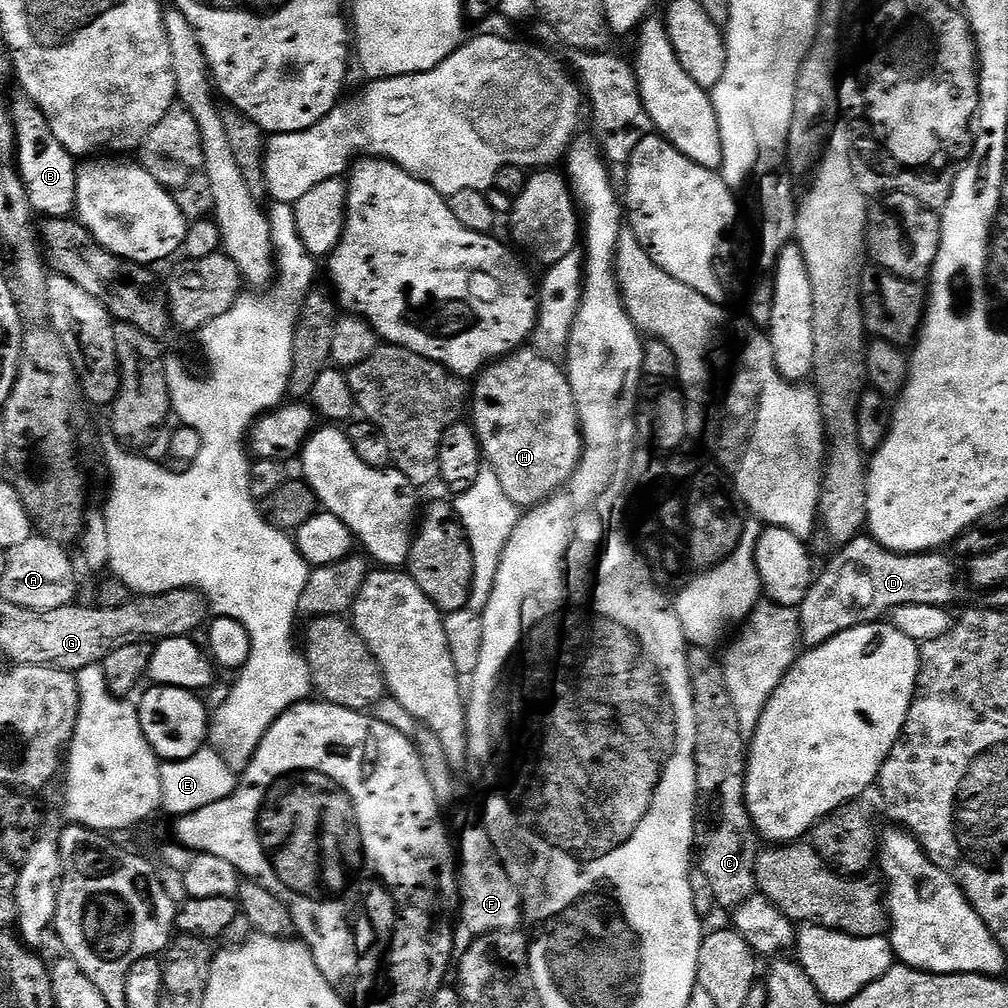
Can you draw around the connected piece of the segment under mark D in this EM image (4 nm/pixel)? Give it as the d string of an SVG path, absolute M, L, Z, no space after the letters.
M861 534L849 544L843 545L840 552L824 569L819 569L813 579L804 601L798 605L799 643L805 649L822 646L830 638L860 624L871 624L887 617L893 609L921 603L922 606L943 608L950 605L956 596L956 576L952 564L939 551L934 552L891 552L867 534Z

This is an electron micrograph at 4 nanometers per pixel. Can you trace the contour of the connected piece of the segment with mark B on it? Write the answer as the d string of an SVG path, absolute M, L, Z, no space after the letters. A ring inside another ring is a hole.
M20 94L10 104L12 127L16 137L14 149L18 161L20 179L28 192L28 201L33 213L44 218L68 218L76 207L76 170L77 161L64 149L62 142L54 138L48 120L40 113L40 108L28 96Z

